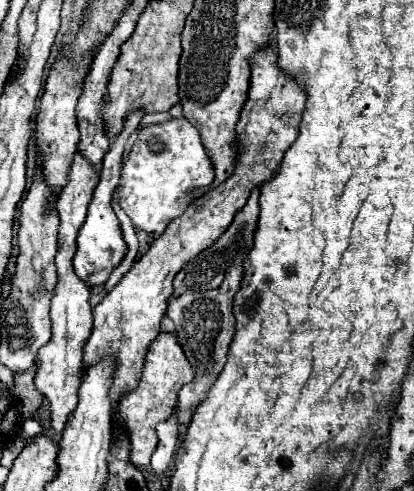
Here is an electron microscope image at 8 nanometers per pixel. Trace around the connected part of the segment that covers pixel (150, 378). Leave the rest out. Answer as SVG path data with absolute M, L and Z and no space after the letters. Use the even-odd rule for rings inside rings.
M160 332L156 336L156 340L148 346L146 352L146 360L144 360L144 370L142 370L142 378L140 384L134 392L126 394L116 410L116 420L128 430L130 434L130 462L134 466L148 466L150 464L150 456L156 450L158 444L158 436L154 426L158 422L168 420L168 416L174 412L176 408L176 396L178 390L188 384L194 378L192 366L188 364L188 358L184 356L184 350L180 348L180 344L176 342L174 334L164 334Z

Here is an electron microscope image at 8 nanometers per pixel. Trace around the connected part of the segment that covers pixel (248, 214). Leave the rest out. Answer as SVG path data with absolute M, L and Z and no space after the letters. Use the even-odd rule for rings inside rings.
M246 202L246 206L236 212L232 224L228 226L228 230L210 246L206 248L204 252L200 252L194 260L190 260L174 278L174 294L180 296L184 292L192 292L192 290L198 290L198 292L204 292L204 290L212 290L212 288L218 288L218 284L222 284L230 264L234 264L236 256L246 256L252 246L254 246L254 232L256 232L256 224L258 224L258 202Z

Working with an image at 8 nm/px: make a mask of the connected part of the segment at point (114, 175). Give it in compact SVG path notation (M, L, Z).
M132 112L128 116L126 124L124 124L124 130L112 140L110 150L104 156L100 182L98 182L94 198L92 198L92 202L88 206L86 222L84 222L84 226L80 228L80 234L78 234L78 250L76 250L76 256L74 256L74 270L88 284L88 288L94 288L96 284L104 284L108 280L108 276L112 274L112 270L124 260L126 250L128 250L128 246L126 246L126 242L122 238L120 222L118 222L116 212L112 208L112 196L114 196L114 190L116 190L118 180L120 180L120 162L122 162L124 144L130 138L130 134L138 128L142 116L144 116L144 112Z

